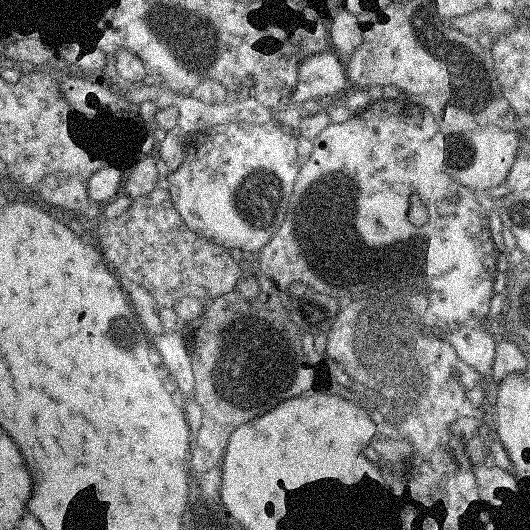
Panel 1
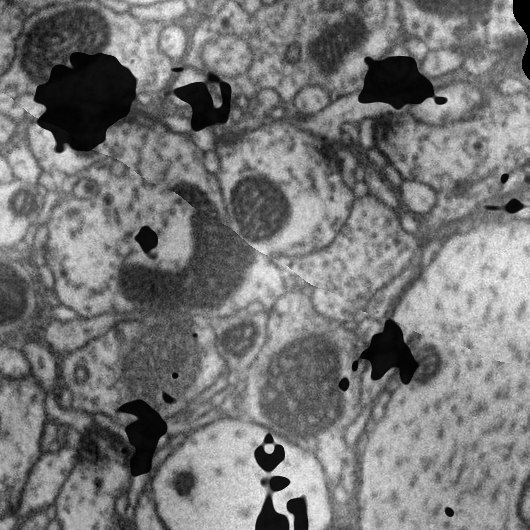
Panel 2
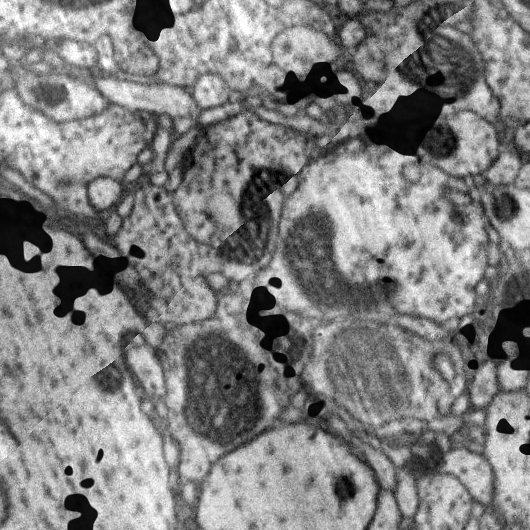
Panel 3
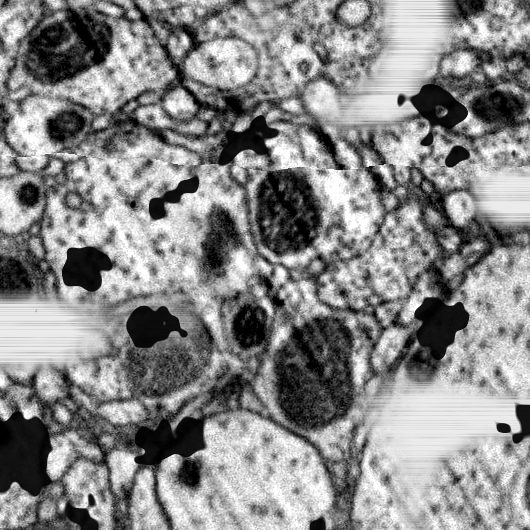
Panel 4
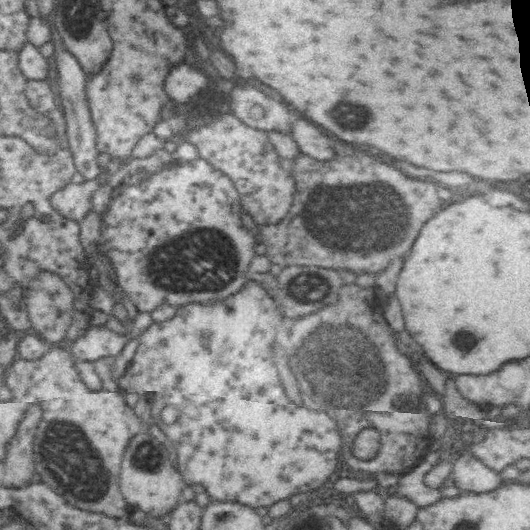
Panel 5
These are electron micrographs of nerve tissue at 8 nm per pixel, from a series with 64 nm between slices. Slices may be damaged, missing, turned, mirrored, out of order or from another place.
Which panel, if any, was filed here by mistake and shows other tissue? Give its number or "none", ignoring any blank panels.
none

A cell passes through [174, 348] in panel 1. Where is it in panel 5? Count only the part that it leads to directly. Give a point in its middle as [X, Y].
[312, 141]

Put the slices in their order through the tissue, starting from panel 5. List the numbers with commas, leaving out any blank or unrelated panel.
5, 4, 3, 2, 1

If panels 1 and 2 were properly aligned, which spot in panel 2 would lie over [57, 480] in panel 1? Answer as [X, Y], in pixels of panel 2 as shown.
[490, 506]

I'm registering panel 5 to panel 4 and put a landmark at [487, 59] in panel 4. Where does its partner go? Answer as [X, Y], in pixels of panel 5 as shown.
[32, 39]

